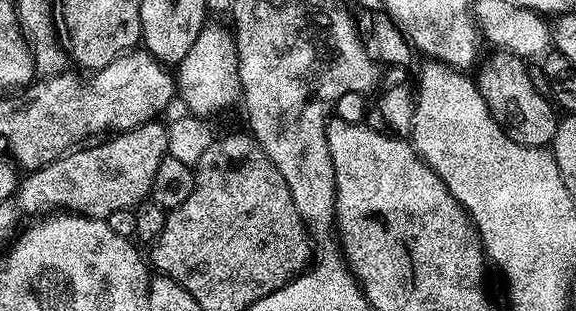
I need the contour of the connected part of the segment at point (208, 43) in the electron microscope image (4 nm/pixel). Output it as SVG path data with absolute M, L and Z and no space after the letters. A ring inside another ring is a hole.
M205 24L204 30L194 41L194 47L186 59L178 62L178 97L184 100L189 114L208 119L211 113L228 108L241 100L240 60L238 59L237 40L220 25Z

